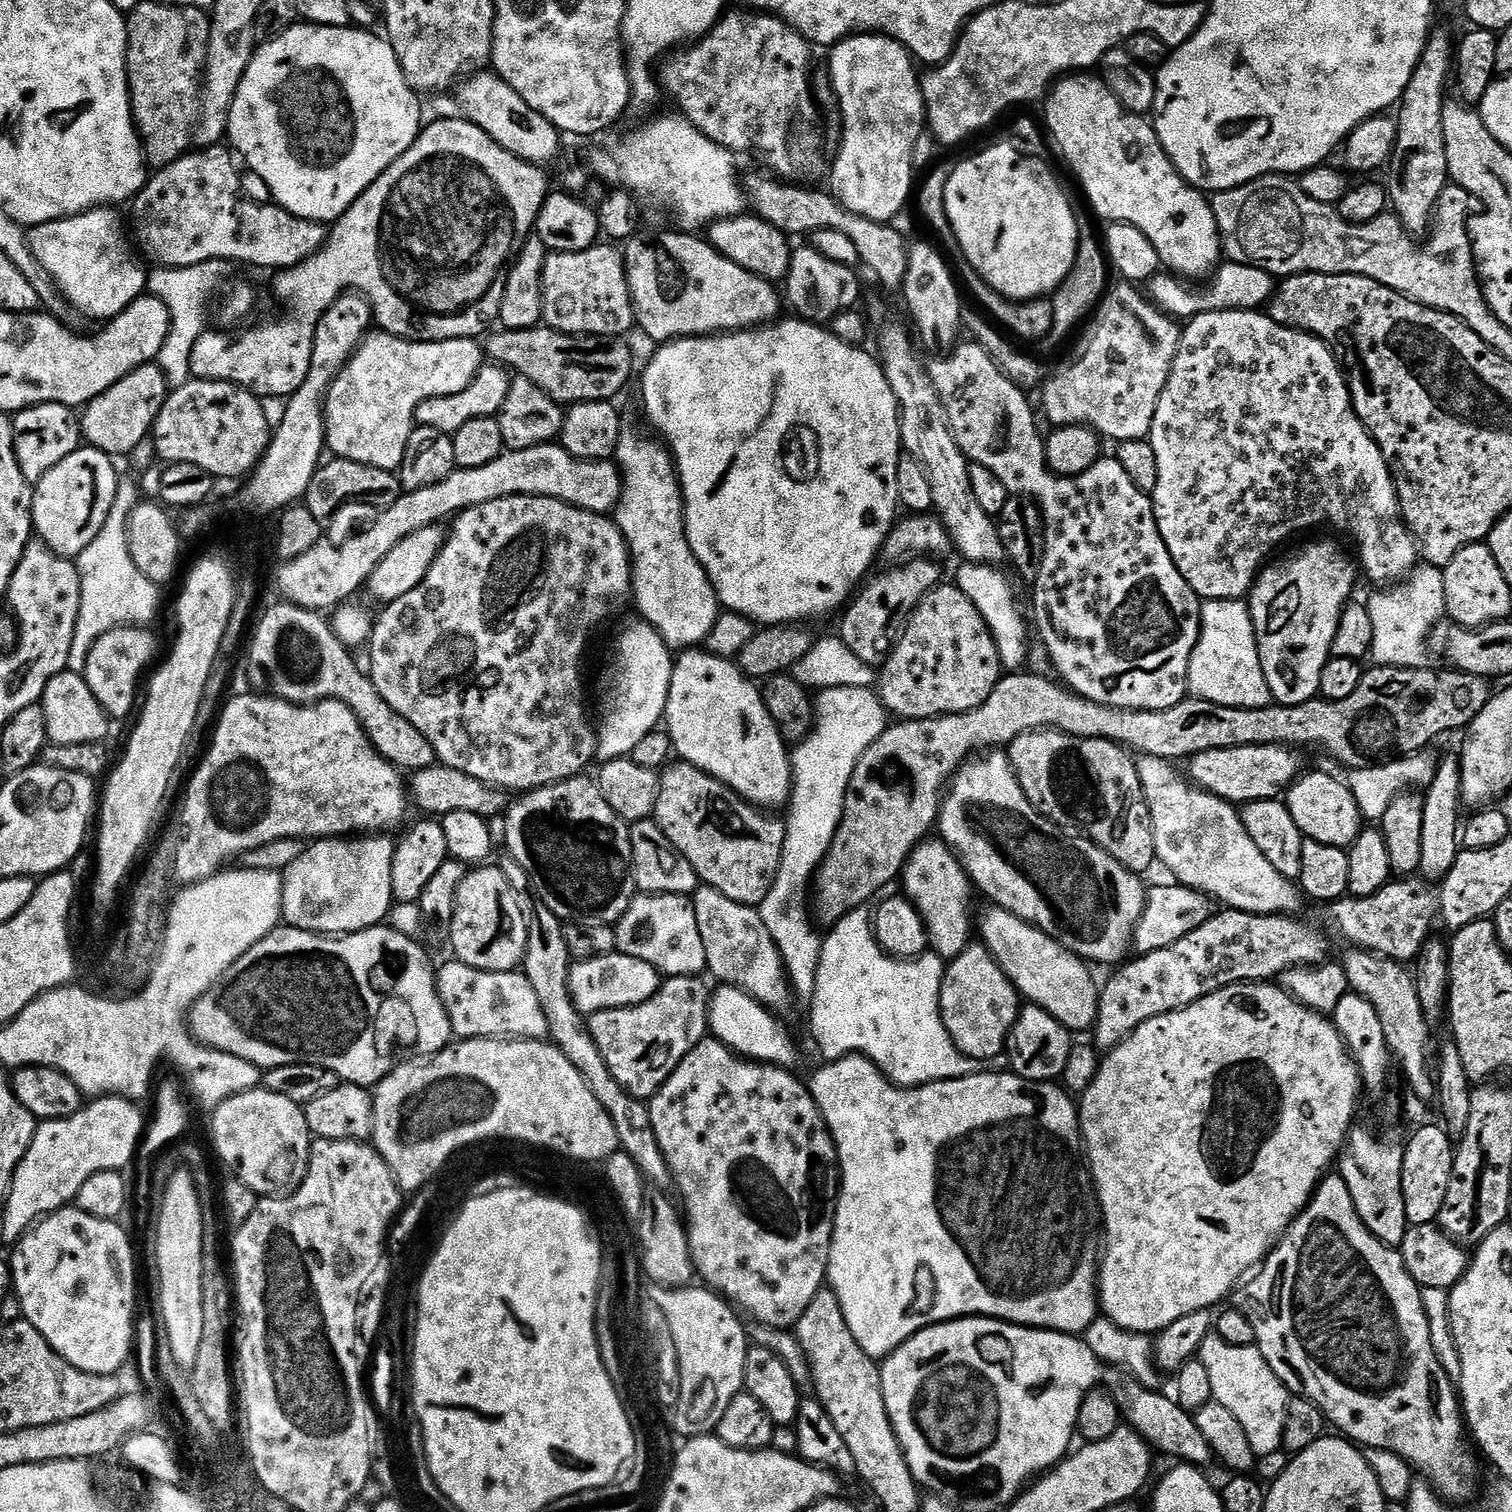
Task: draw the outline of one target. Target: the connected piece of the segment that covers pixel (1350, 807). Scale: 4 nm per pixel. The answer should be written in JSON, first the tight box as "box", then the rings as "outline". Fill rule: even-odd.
{"box":[1286,772,1362,850],"outline":[[[1307,772],[1286,788],[1286,803],[1298,830],[1314,842],[1345,850],[1351,848],[1362,830],[1362,817],[1354,794],[1343,779],[1335,780],[1324,772]]]}

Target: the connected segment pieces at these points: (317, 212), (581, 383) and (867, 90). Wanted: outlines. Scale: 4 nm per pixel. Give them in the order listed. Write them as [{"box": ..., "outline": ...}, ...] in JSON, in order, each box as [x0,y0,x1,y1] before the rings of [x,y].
[{"box":[227,22,420,220],"outline":[[[298,22],[286,34],[257,47],[238,86],[227,139],[242,160],[244,155],[247,167],[262,178],[271,199],[298,218],[339,220],[398,157],[410,150],[420,135],[417,89],[405,78],[391,43],[376,34],[355,26],[322,28]]]},{"box":[483,326,634,406],"outline":[[[547,326],[496,331],[489,331],[483,341],[485,357],[493,365],[503,366],[516,376],[525,376],[561,406],[615,401],[632,376],[634,361],[627,343],[620,338],[570,336]]]},{"box":[826,34,926,222],"outline":[[[883,34],[846,36],[839,44],[831,45],[830,52],[832,57],[826,60],[826,67],[838,101],[840,120],[844,123],[836,148],[840,149],[832,164],[830,191],[836,197],[836,203],[848,212],[881,222],[895,221],[895,216],[903,210],[904,203],[912,192],[914,169],[911,152],[914,150],[915,140],[922,136],[920,127],[923,129],[926,124],[924,95],[920,92],[921,77],[918,72],[916,76],[914,57],[892,36]]]}]

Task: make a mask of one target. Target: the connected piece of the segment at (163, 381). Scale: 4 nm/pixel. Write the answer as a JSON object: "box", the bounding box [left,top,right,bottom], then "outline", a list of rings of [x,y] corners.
{"box":[79,363,169,458],"outline":[[[137,363],[136,369],[114,382],[110,390],[98,394],[98,398],[83,405],[82,415],[79,417],[83,443],[113,458],[130,455],[143,440],[145,443],[149,439],[152,425],[162,406],[168,401],[169,391],[168,379],[164,377],[159,363]]]}

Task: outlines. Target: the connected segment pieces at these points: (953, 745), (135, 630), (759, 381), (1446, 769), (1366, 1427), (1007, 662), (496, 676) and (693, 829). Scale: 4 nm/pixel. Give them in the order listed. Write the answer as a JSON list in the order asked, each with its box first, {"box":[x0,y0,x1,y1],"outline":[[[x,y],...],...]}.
[{"box":[814,666,1494,926],"outline":[[[1391,666],[1369,667],[1367,671],[1365,671],[1363,678],[1360,679],[1358,690],[1354,690],[1354,694],[1350,694],[1350,698],[1342,698],[1341,700],[1317,698],[1315,700],[1307,700],[1301,704],[1278,704],[1273,702],[1266,708],[1231,708],[1230,706],[1215,704],[1209,700],[1185,698],[1182,702],[1178,702],[1166,710],[1154,710],[1153,712],[1150,710],[1111,708],[1105,704],[1099,704],[1097,700],[1088,700],[1084,696],[1078,695],[1076,692],[1073,692],[1071,688],[1063,686],[1055,679],[1052,679],[1053,681],[1047,680],[1049,677],[1044,674],[1033,674],[1031,671],[1028,673],[1026,672],[1027,670],[1024,670],[1019,674],[1001,675],[1000,681],[994,686],[994,690],[990,694],[990,698],[986,698],[986,702],[982,702],[982,706],[978,706],[974,710],[963,712],[962,714],[935,716],[934,718],[926,718],[925,720],[900,720],[885,728],[881,736],[861,754],[858,758],[858,762],[854,766],[854,774],[850,778],[850,786],[846,790],[842,822],[834,834],[834,842],[830,846],[830,850],[824,855],[824,860],[821,861],[820,867],[814,876],[814,886],[816,882],[816,888],[820,891],[820,916],[825,920],[825,925],[831,926],[835,924],[836,921],[842,919],[847,912],[853,912],[856,908],[865,907],[865,905],[869,903],[867,900],[870,899],[879,888],[886,887],[895,876],[897,879],[897,877],[903,873],[904,865],[908,862],[908,855],[911,854],[921,840],[925,839],[925,837],[931,833],[928,832],[931,828],[933,831],[934,825],[937,823],[942,803],[942,793],[945,791],[946,782],[951,781],[952,777],[956,775],[956,771],[960,768],[960,765],[965,763],[965,761],[975,753],[972,752],[975,748],[980,748],[979,750],[1000,750],[1027,732],[1055,730],[1058,732],[1065,732],[1071,736],[1077,736],[1078,738],[1111,740],[1113,744],[1121,745],[1125,749],[1131,750],[1133,753],[1139,754],[1140,756],[1153,756],[1154,758],[1162,758],[1169,762],[1177,762],[1176,760],[1184,759],[1184,761],[1187,761],[1189,758],[1202,754],[1206,750],[1226,750],[1227,748],[1241,748],[1242,746],[1270,746],[1271,744],[1282,744],[1293,750],[1321,748],[1326,755],[1333,756],[1340,764],[1345,764],[1345,769],[1348,770],[1353,768],[1370,768],[1381,762],[1399,760],[1405,756],[1423,753],[1425,749],[1427,749],[1424,747],[1426,747],[1435,736],[1440,736],[1443,732],[1452,732],[1455,728],[1460,728],[1460,730],[1467,729],[1474,717],[1484,709],[1486,702],[1494,694],[1493,689],[1488,689],[1489,681],[1483,676],[1471,676],[1459,670],[1431,672],[1430,669],[1431,667],[1428,666],[1422,668],[1393,668]]]},{"box":[82,626,156,721],"outline":[[[144,626],[115,628],[102,634],[88,652],[82,675],[104,713],[113,721],[126,719],[136,704],[140,675],[156,652],[156,640],[148,631]]]},{"box":[640,318,900,626],"outline":[[[799,318],[784,319],[739,332],[685,336],[683,340],[661,343],[652,359],[643,365],[644,377],[640,380],[644,412],[649,422],[661,432],[659,435],[672,453],[676,474],[680,478],[680,491],[684,498],[684,529],[690,550],[694,550],[698,562],[706,570],[721,605],[729,612],[750,618],[757,626],[812,622],[808,620],[815,616],[828,616],[835,608],[843,609],[861,583],[860,578],[867,572],[872,559],[881,555],[884,540],[893,526],[888,521],[888,508],[898,508],[900,503],[900,407],[877,357],[873,353],[871,356],[863,352],[863,347],[842,342],[827,327]]]},{"box":[1419,755,1462,884],"outline":[[[1452,755],[1439,761],[1434,779],[1425,789],[1422,822],[1422,862],[1419,875],[1430,884],[1438,884],[1453,868],[1460,853],[1458,812],[1462,805],[1459,759]]]},{"box":[1234,1174,1477,1502],"outline":[[[1338,1174],[1325,1175],[1313,1192],[1308,1205],[1296,1215],[1292,1225],[1284,1231],[1284,1235],[1280,1237],[1276,1247],[1268,1253],[1266,1259],[1259,1265],[1256,1274],[1257,1276],[1244,1289],[1241,1287],[1235,1293],[1235,1296],[1237,1296],[1234,1304],[1244,1313],[1244,1317],[1254,1328],[1255,1347],[1260,1349],[1260,1353],[1266,1358],[1270,1370],[1274,1370],[1274,1374],[1278,1374],[1280,1381],[1288,1387],[1289,1393],[1295,1394],[1297,1397],[1304,1397],[1305,1400],[1316,1404],[1324,1413],[1325,1421],[1331,1427],[1333,1424],[1337,1428],[1333,1429],[1337,1433],[1343,1434],[1349,1441],[1363,1446],[1365,1449],[1381,1448],[1398,1454],[1405,1462],[1411,1464],[1419,1475],[1421,1472],[1424,1475],[1421,1477],[1431,1484],[1445,1501],[1457,1502],[1456,1500],[1470,1499],[1476,1492],[1477,1453],[1473,1451],[1466,1439],[1466,1421],[1462,1415],[1462,1401],[1453,1377],[1448,1376],[1445,1380],[1442,1380],[1442,1378],[1432,1380],[1432,1376],[1436,1376],[1436,1372],[1434,1370],[1428,1372],[1428,1366],[1432,1366],[1432,1364],[1422,1360],[1424,1352],[1420,1352],[1420,1350],[1424,1350],[1424,1348],[1418,1348],[1418,1346],[1420,1344],[1422,1346],[1432,1344],[1430,1342],[1430,1324],[1426,1318],[1426,1310],[1422,1306],[1422,1298],[1420,1297],[1422,1289],[1420,1285],[1414,1282],[1414,1278],[1410,1278],[1400,1251],[1393,1245],[1384,1244],[1374,1234],[1370,1234],[1370,1230],[1362,1222],[1362,1218],[1354,1206],[1354,1198],[1350,1198],[1350,1190],[1342,1177]]]},{"box":[954,562,1030,672],"outline":[[[964,562],[961,565],[954,577],[956,587],[974,602],[975,608],[987,622],[988,629],[995,638],[1001,667],[1008,672],[1019,671],[1024,666],[1022,664],[1027,663],[1030,650],[1028,645],[1026,646],[1026,626],[1009,580],[1004,573],[996,569],[999,567],[986,562]]]},{"box":[370,496,632,794],"outline":[[[545,496],[498,498],[494,502],[466,509],[451,524],[452,533],[451,530],[447,533],[421,584],[389,603],[383,609],[385,612],[375,617],[370,637],[372,685],[399,716],[406,718],[410,726],[415,726],[424,735],[426,742],[430,742],[436,751],[437,761],[448,768],[462,770],[462,774],[470,774],[470,778],[478,778],[478,782],[509,794],[523,794],[533,788],[545,788],[548,784],[571,780],[573,776],[581,775],[584,767],[594,760],[592,751],[598,743],[598,736],[593,725],[592,728],[588,725],[588,712],[584,709],[584,676],[580,667],[584,664],[584,651],[588,648],[592,628],[598,627],[615,610],[616,604],[629,599],[632,551],[628,549],[628,540],[615,519]]]},{"box":[654,762,785,905],"outline":[[[687,762],[669,763],[659,773],[658,779],[660,788],[656,791],[654,819],[662,834],[666,834],[666,838],[670,838],[672,845],[684,855],[686,862],[694,866],[697,877],[707,887],[726,894],[726,898],[739,904],[760,905],[772,888],[772,880],[780,865],[785,821],[771,820],[768,817],[771,815],[740,799],[722,781]]]}]

